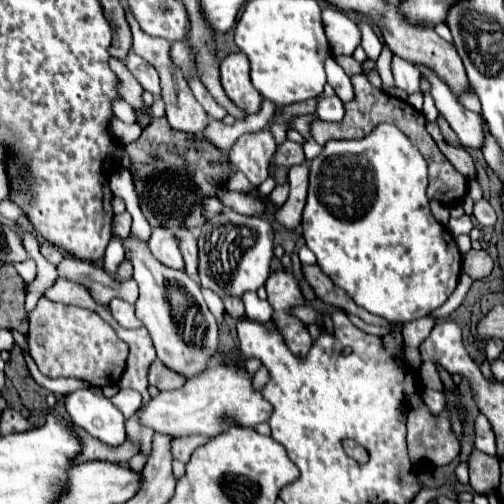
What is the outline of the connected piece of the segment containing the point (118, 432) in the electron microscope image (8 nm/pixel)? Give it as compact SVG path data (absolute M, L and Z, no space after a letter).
M88 387L64 397L72 425L84 429L106 445L120 445L126 439L124 415L104 395L92 393Z

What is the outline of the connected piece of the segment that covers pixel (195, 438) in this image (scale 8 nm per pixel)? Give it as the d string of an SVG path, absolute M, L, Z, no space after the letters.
M188 435L188 437L174 439L172 441L172 455L174 455L174 459L178 459L182 463L188 463L194 449L202 447L208 441L210 441L210 437L204 437L204 435Z

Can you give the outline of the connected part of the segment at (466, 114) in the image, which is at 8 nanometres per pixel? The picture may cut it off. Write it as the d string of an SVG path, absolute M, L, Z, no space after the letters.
M416 65L422 77L430 83L430 95L436 103L438 113L448 121L452 131L458 135L460 143L466 149L480 149L484 143L484 123L478 113L464 109L458 101L460 97L450 91L450 87L426 65Z

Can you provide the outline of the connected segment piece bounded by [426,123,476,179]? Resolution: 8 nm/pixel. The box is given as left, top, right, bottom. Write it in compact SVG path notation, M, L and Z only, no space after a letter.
M426 123L426 131L432 135L432 139L436 141L436 145L440 147L440 151L444 153L444 157L454 165L454 169L458 173L462 173L466 179L474 179L474 161L470 157L470 153L464 147L454 147L450 143L444 141L444 137L440 135L440 129L436 123Z

